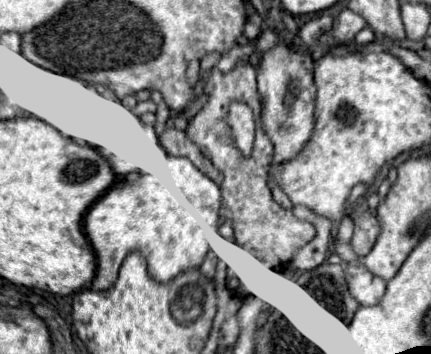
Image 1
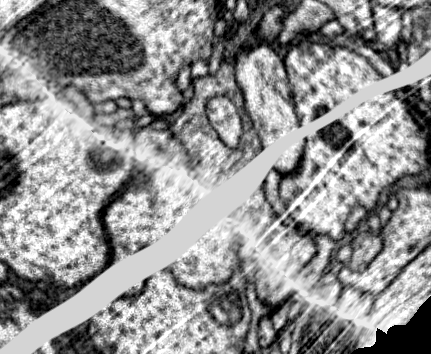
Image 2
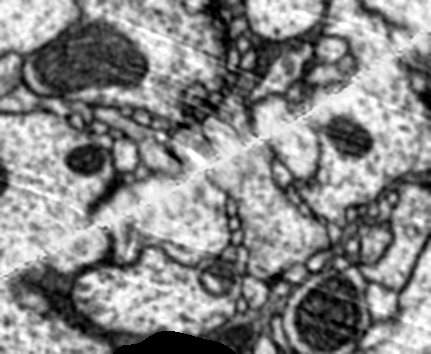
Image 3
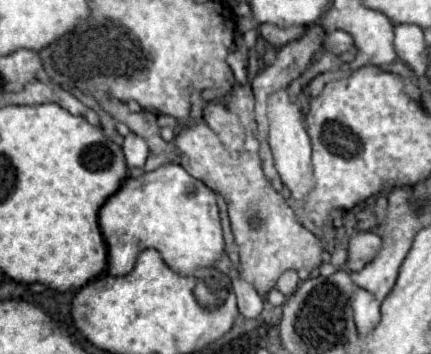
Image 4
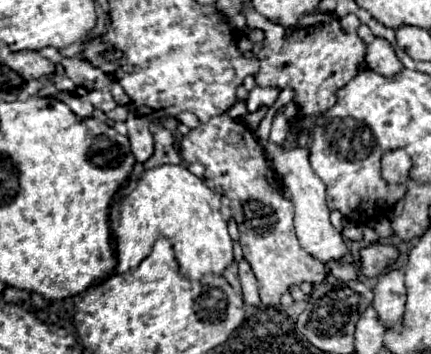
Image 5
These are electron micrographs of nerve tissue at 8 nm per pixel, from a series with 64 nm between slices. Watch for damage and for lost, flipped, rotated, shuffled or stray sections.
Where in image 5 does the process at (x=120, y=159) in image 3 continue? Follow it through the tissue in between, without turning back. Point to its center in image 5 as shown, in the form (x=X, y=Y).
(x=143, y=142)

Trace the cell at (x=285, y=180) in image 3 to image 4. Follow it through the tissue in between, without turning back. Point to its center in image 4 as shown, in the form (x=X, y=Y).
(x=294, y=59)

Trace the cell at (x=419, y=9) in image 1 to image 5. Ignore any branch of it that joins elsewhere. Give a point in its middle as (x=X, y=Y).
(x=417, y=43)

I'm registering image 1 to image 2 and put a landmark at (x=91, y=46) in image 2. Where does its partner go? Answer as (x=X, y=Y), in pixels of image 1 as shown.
(x=112, y=42)

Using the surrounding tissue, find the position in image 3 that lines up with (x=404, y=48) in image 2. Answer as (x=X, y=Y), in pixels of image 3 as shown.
(x=430, y=52)

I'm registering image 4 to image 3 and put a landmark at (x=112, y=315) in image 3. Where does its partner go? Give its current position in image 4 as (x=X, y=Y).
(x=108, y=334)

